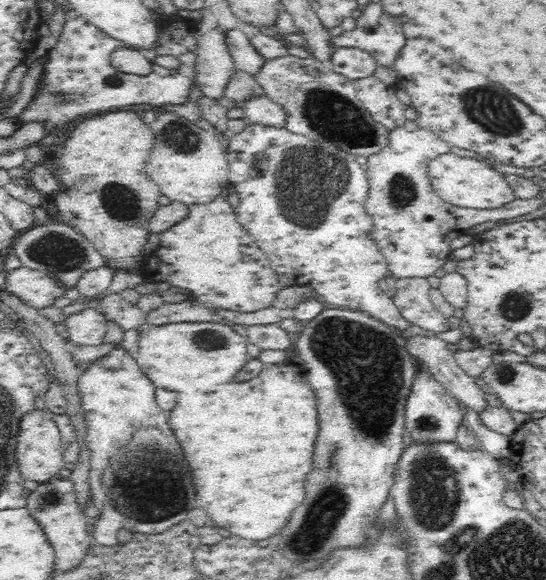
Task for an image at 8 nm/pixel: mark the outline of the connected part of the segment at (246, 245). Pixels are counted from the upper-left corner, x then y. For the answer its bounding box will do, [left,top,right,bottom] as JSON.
[141,182,287,312]

